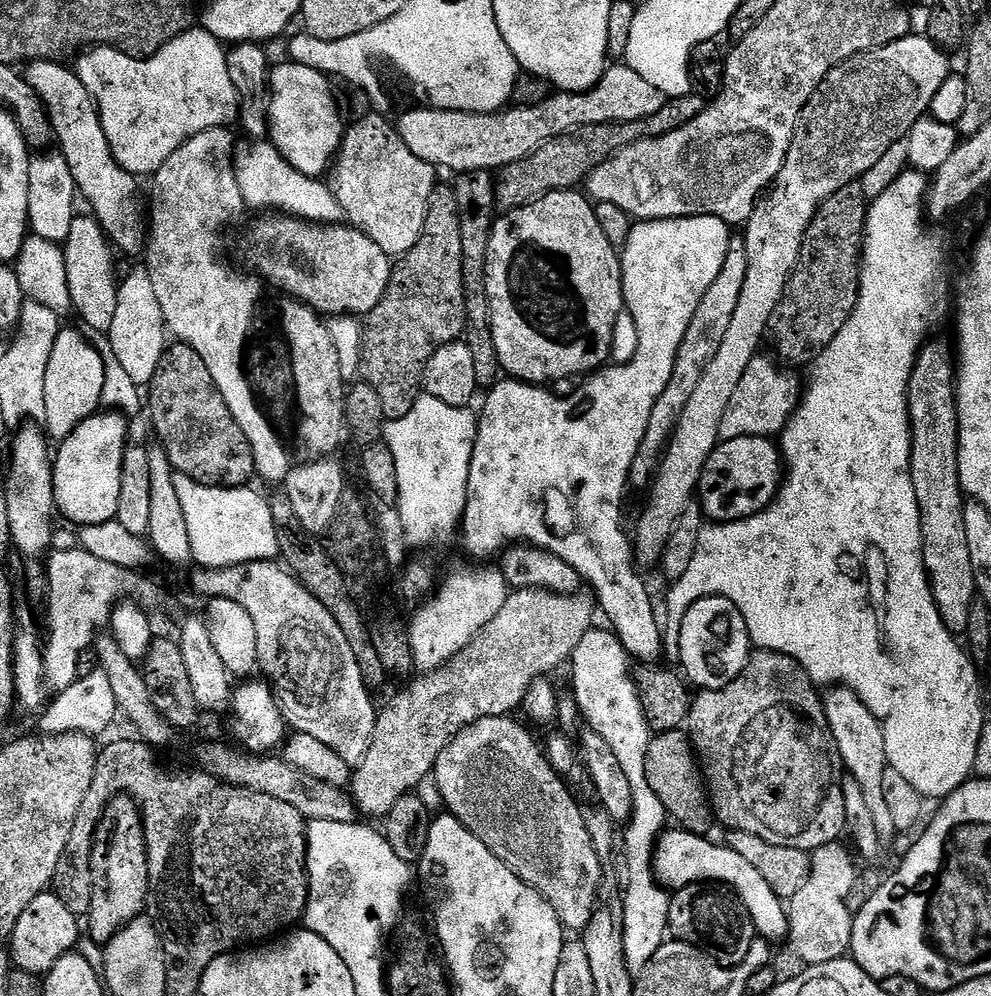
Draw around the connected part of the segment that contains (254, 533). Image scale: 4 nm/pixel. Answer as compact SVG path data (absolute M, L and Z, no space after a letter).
M179 474L173 475L173 482L190 532L192 560L199 567L229 568L259 560L275 561L279 557L268 500L260 497L255 487L211 488Z

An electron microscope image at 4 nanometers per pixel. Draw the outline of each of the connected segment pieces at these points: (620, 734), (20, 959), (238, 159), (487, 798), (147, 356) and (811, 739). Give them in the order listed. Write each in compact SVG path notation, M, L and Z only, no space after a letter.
M587 632L574 650L571 668L570 692L576 701L579 715L588 723L585 725L591 731L606 738L610 750L614 750L614 755L630 782L632 791L632 819L622 832L622 852L624 848L624 868L628 871L628 885L624 888L620 929L624 962L629 972L637 974L657 954L670 932L670 896L656 883L652 870L656 841L666 828L666 813L662 802L658 802L658 794L654 794L654 790L650 790L650 782L646 782L646 750L650 739L648 719L644 717L640 692L636 688L633 661L615 632Z
M52 890L39 892L16 919L10 941L10 960L21 972L43 977L63 956L69 955L82 936L82 924L66 902Z
M248 142L245 148L237 147L234 152L234 169L236 171L236 181L238 190L242 190L242 198L245 205L251 208L268 208L264 210L275 210L280 214L295 216L298 220L307 220L314 224L335 224L345 219L342 206L338 198L334 198L331 187L323 179L306 174L298 174L282 158L282 154L270 142Z
M511 715L506 716L487 716L481 720L475 720L469 728L463 728L451 742L444 747L440 757L436 759L434 765L434 780L436 776L436 788L440 791L440 796L444 799L444 804L451 815L458 818L458 822L462 822L462 826L466 826L466 830L470 830L470 834L474 834L479 840L487 846L496 857L498 857L509 870L518 878L522 878L522 882L526 882L534 890L538 890L538 894L542 894L542 898L546 898L546 902L550 902L550 906L554 906L554 914L560 919L565 929L572 934L583 933L584 927L590 922L592 910L598 903L596 895L600 892L600 868L602 861L598 858L598 854L594 850L594 842L590 838L590 830L588 829L588 821L586 819L585 809L580 809L572 798L571 792L564 786L565 781L559 773L553 770L545 753L538 745L532 741L532 736L519 724L518 721L512 720Z
M140 266L132 271L125 282L123 279L120 295L114 320L111 322L111 330L108 333L111 349L114 350L114 356L121 363L126 374L136 385L144 388L153 380L154 371L157 370L158 362L161 361L161 356L168 344L164 315L158 304L154 284L145 267Z
M756 650L749 656L748 665L744 667L742 674L738 674L738 678L734 678L734 682L730 682L718 690L700 690L695 693L692 708L688 711L686 732L692 741L699 763L703 765L702 771L706 781L708 798L712 801L712 811L715 819L719 823L721 820L725 824L725 829L745 831L772 844L778 842L782 836L788 836L788 834L794 834L794 832L802 830L806 820L812 818L814 808L820 804L820 800L824 800L822 790L824 790L824 786L828 782L828 776L832 772L832 760L834 760L832 756L840 754L840 751L834 742L834 734L828 725L821 695L817 695L816 692L818 692L817 685L813 684L812 679L808 677L808 671L794 658L790 658L781 652Z

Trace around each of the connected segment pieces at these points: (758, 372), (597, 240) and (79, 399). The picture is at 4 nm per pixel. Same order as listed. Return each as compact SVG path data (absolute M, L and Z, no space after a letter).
M756 355L750 366L746 366L746 374L742 374L742 382L734 386L734 398L730 398L730 406L726 406L726 414L722 414L721 441L747 436L779 437L788 424L788 419L796 411L802 395L802 380L791 376L788 372L783 372L788 370L781 367L771 355L769 356Z
M561 190L548 192L531 204L505 211L493 223L486 262L486 294L488 295L488 321L492 327L494 350L498 354L501 369L513 380L523 380L526 384L537 386L551 385L551 380L568 380L571 376L587 377L589 374L605 367L609 363L608 355L612 352L612 339L616 336L616 319L620 311L625 311L624 303L624 269L622 256L616 247L602 234L602 226L598 226L596 209L593 201L580 190Z
M61 327L46 367L45 412L42 417L43 427L53 441L66 439L87 416L96 415L102 404L103 381L104 367L96 347L84 337L83 331Z

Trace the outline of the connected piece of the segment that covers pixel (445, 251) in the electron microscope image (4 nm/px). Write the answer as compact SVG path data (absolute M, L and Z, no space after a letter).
M438 186L430 194L430 206L426 214L426 226L422 230L422 238L418 238L418 242L404 257L395 261L392 277L386 286L386 294L382 294L382 302L378 302L378 306L374 306L374 310L370 310L368 315L363 317L362 320L360 330L360 371L362 373L362 380L363 383L371 386L378 394L378 398L382 402L385 421L397 420L406 414L410 414L413 404L416 403L417 395L421 391L424 368L430 362L430 358L442 346L459 341L465 335L465 332L466 306L464 305L464 279L462 278L462 226L458 226L458 202L454 198L451 187L446 186L444 188L444 186Z

